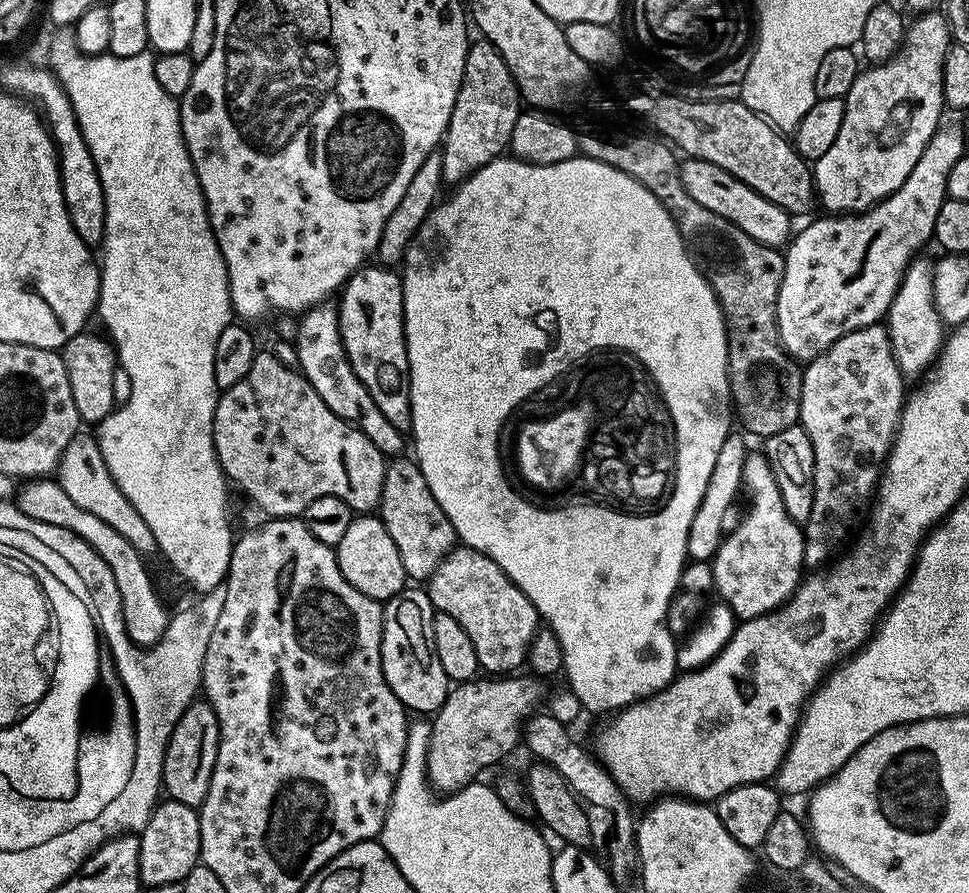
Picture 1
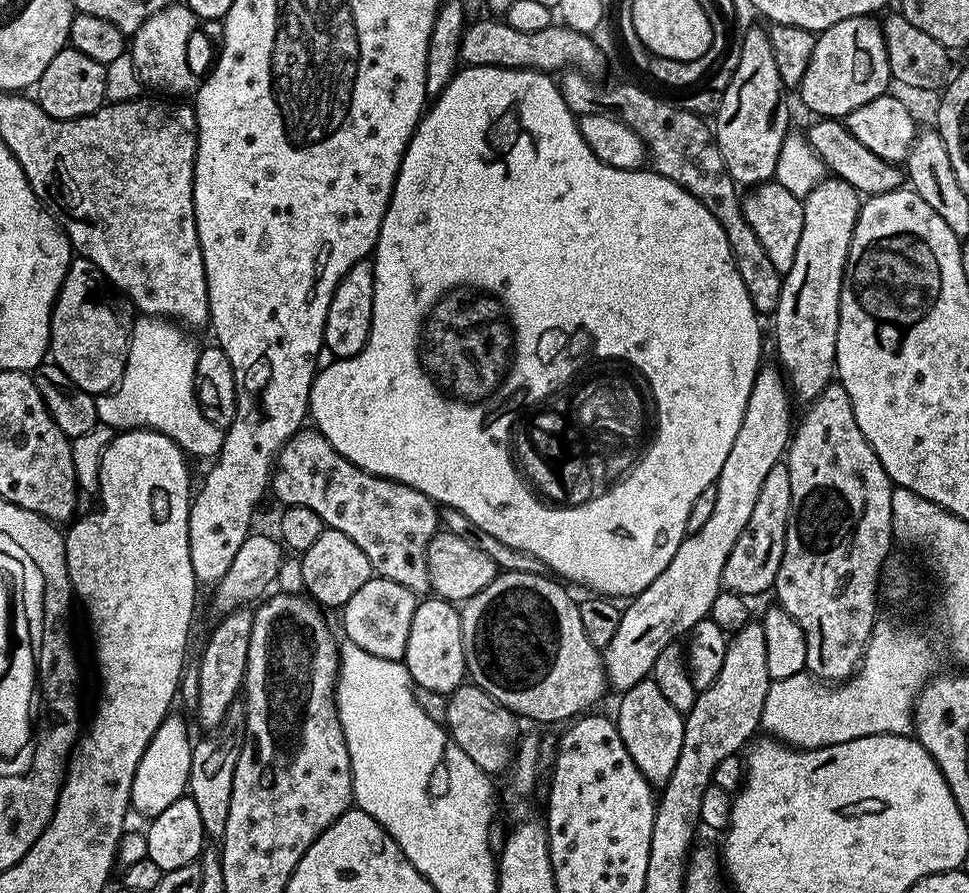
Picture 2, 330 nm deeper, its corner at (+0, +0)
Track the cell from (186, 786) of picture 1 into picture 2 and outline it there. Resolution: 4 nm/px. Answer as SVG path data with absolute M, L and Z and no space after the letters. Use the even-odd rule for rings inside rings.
M243 606L219 617L204 644L204 653L198 661L198 702L194 709L194 715L200 719L204 730L217 728L222 718L226 718L226 710L230 710L230 706L237 703L241 695L250 654L252 613L251 607Z

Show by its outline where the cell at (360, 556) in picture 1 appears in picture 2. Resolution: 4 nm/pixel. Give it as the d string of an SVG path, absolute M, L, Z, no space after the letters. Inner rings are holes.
M329 527L318 534L318 542L302 553L299 561L303 591L325 609L343 609L344 604L350 602L350 598L354 598L354 594L358 594L358 590L362 590L362 586L366 586L366 582L374 576L366 554L362 554L362 550L358 550L358 546L354 546L346 534Z

